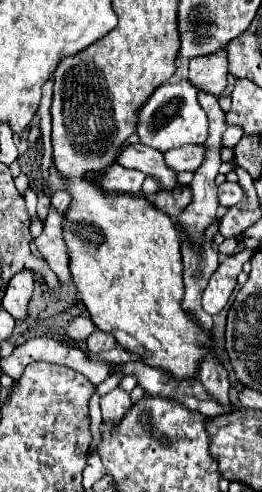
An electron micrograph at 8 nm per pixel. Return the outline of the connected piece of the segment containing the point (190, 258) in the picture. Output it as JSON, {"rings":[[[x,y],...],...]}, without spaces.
{"rings":[[[215,221],[213,225],[207,227],[207,231],[205,231],[205,239],[207,239],[207,243],[205,243],[205,247],[203,247],[201,253],[195,253],[193,249],[189,249],[189,245],[185,243],[185,237],[183,237],[183,243],[181,243],[181,253],[183,253],[183,283],[185,283],[185,295],[183,295],[183,303],[181,303],[181,307],[183,307],[183,311],[185,311],[189,317],[195,319],[197,325],[209,332],[213,331],[213,318],[201,309],[201,293],[203,293],[203,289],[207,287],[209,277],[213,275],[213,271],[215,271],[217,265],[219,265],[217,251],[211,247],[211,243],[213,243],[213,235],[217,233],[217,225],[219,225],[219,223]]]}

